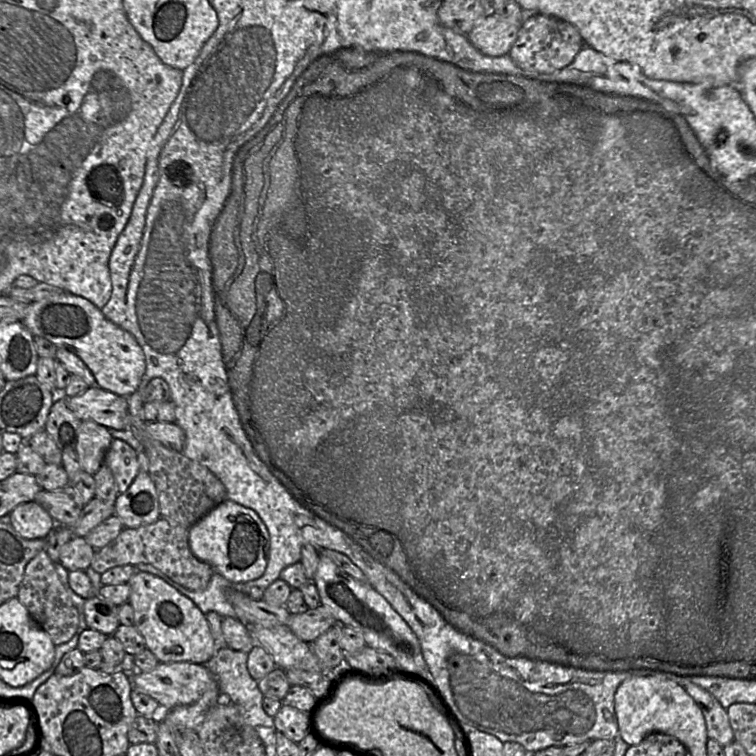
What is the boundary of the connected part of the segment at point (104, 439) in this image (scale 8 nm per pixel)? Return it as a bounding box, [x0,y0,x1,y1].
[74,421,112,475]

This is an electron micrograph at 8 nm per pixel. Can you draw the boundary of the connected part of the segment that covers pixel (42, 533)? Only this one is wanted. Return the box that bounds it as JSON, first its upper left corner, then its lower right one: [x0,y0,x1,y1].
[9,501,56,539]

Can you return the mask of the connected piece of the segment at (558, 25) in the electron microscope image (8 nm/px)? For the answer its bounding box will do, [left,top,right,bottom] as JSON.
[508,13,584,74]

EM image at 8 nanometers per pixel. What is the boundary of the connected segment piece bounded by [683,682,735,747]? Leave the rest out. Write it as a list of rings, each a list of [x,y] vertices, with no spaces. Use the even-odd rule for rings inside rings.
[[[691,682],[683,688],[700,707],[705,718],[708,738],[715,740],[722,747],[733,742],[734,733],[727,711],[715,697]]]

